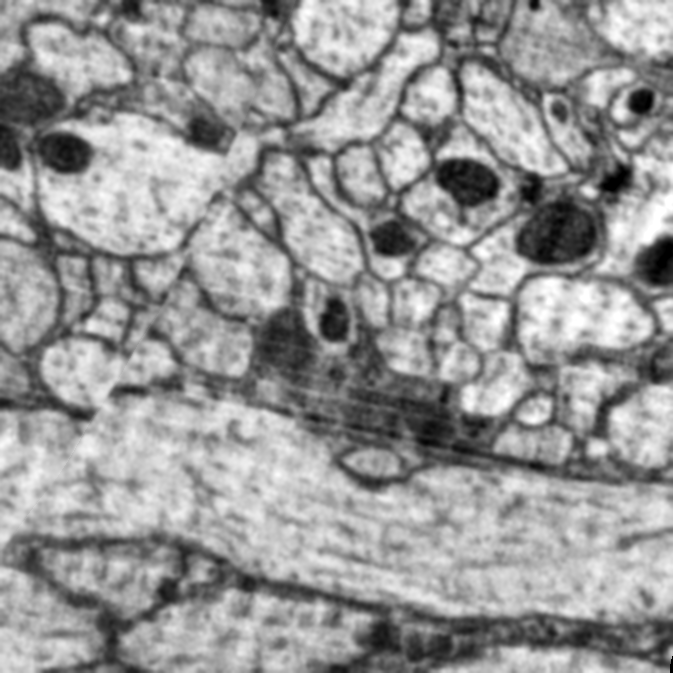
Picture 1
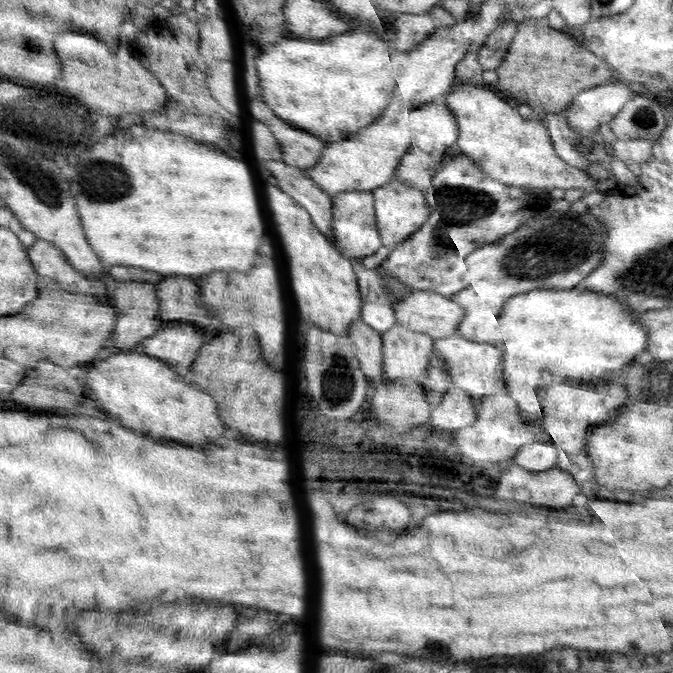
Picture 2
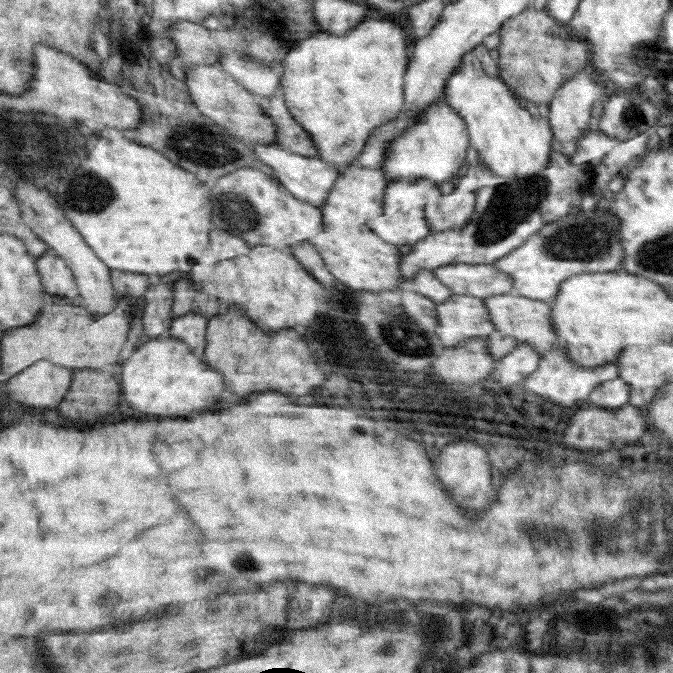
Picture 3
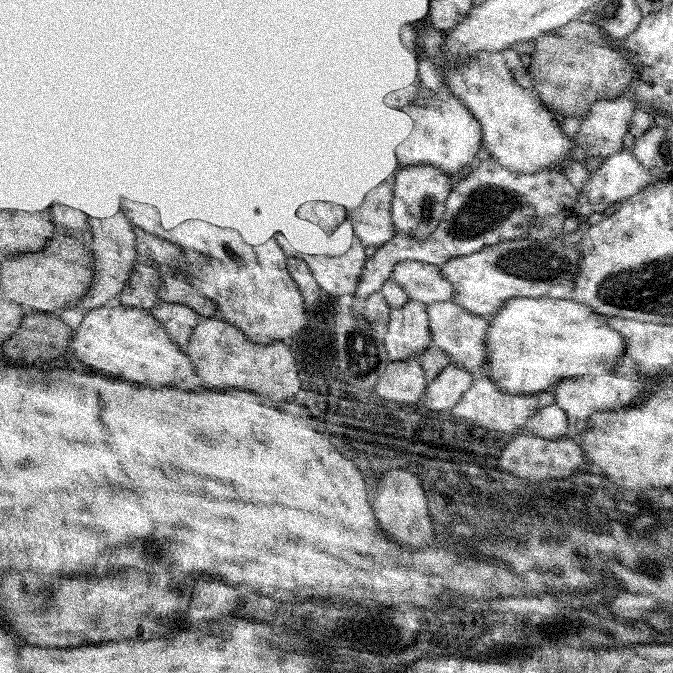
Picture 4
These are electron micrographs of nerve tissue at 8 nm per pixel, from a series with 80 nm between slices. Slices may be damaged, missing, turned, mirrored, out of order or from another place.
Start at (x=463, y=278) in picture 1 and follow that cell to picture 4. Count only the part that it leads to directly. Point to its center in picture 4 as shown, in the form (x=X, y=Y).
(x=423, y=282)

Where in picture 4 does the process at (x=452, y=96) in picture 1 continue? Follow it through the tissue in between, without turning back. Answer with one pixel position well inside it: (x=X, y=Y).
(x=436, y=130)

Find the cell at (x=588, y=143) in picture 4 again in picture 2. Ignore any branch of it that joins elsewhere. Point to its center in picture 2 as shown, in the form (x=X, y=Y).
(x=597, y=106)

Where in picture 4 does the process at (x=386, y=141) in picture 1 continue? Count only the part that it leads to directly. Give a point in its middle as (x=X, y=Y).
(x=420, y=195)

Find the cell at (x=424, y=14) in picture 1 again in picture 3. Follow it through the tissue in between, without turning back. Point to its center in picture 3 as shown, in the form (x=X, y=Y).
(x=425, y=17)

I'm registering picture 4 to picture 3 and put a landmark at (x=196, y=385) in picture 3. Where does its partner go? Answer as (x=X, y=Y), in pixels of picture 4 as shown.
(x=170, y=363)

